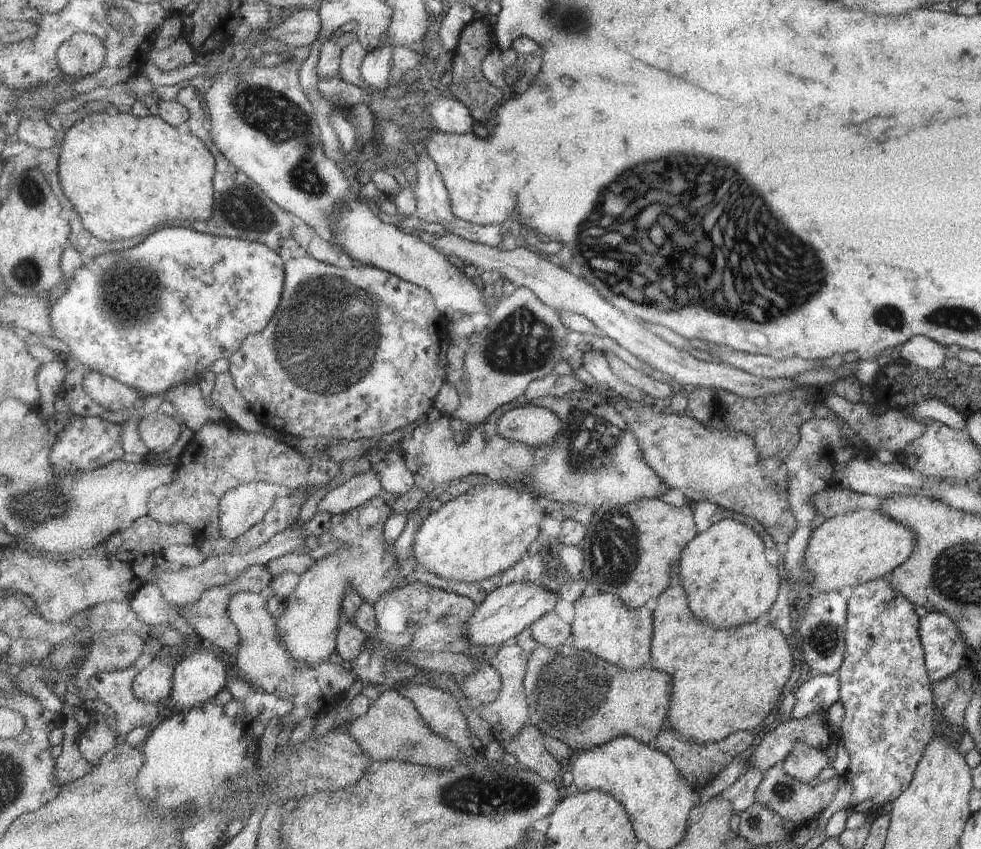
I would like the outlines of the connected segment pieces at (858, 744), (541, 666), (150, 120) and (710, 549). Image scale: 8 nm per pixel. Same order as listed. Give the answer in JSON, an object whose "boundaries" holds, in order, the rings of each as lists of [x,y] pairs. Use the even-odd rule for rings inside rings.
{"boundaries":[[[[887,577],[877,578],[876,580],[866,582],[866,584],[860,584],[848,590],[847,602],[848,602],[848,616],[846,619],[846,646],[845,655],[843,658],[842,666],[838,669],[836,677],[839,682],[839,701],[844,707],[845,714],[841,718],[840,722],[840,735],[836,739],[842,743],[842,746],[846,748],[850,757],[849,770],[845,772],[846,780],[850,780],[854,790],[852,790],[852,800],[848,804],[847,812],[852,813],[860,811],[864,814],[869,808],[876,808],[886,802],[893,802],[897,796],[900,796],[912,782],[914,778],[914,772],[922,756],[924,756],[924,749],[928,746],[929,742],[932,742],[932,738],[935,737],[934,726],[932,725],[932,718],[934,718],[933,694],[931,689],[931,680],[928,678],[925,665],[925,652],[922,648],[922,642],[920,642],[920,617],[915,612],[915,604],[912,604],[908,598],[900,596],[896,590],[892,590],[888,586]]],[[[541,644],[530,657],[528,667],[527,693],[533,724],[546,735],[553,736],[568,744],[577,754],[586,751],[590,752],[590,750],[594,750],[594,748],[598,748],[599,746],[606,746],[612,739],[616,740],[616,738],[620,738],[621,736],[633,736],[636,737],[636,740],[644,741],[644,744],[652,744],[656,738],[659,738],[660,733],[667,726],[670,726],[670,722],[666,724],[666,720],[668,720],[668,714],[670,714],[670,708],[672,708],[672,690],[674,690],[674,676],[668,674],[668,672],[656,670],[652,665],[636,671],[620,668],[620,665],[612,664],[601,656],[580,650],[575,646],[564,645],[554,649]]],[[[94,112],[90,118],[80,120],[67,132],[64,140],[64,148],[59,159],[60,163],[60,178],[66,196],[72,200],[74,206],[78,209],[82,216],[82,220],[86,228],[104,242],[118,242],[118,240],[132,240],[144,234],[150,234],[154,230],[158,230],[160,226],[174,222],[174,220],[212,220],[214,218],[214,208],[216,208],[216,187],[215,176],[217,173],[216,156],[212,154],[212,149],[204,144],[199,136],[194,133],[183,133],[178,130],[173,124],[159,115],[150,114],[150,116],[140,117],[134,115],[132,112],[119,113],[117,115],[108,114],[108,112]]],[[[730,519],[696,535],[684,551],[679,581],[687,588],[692,616],[714,628],[752,624],[774,605],[780,588],[778,569],[766,559],[766,546],[755,529]]]]}

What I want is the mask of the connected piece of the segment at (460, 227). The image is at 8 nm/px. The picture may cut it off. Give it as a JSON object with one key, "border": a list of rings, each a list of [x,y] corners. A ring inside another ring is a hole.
{"border":[[[418,149],[418,152],[420,156],[418,156],[418,160],[416,160],[416,164],[414,165],[416,168],[414,172],[414,189],[418,204],[416,214],[420,216],[422,220],[426,220],[430,223],[443,224],[444,228],[448,230],[448,233],[456,234],[456,236],[460,236],[460,238],[464,240],[493,247],[502,246],[502,244],[504,244],[502,234],[506,228],[498,226],[498,224],[490,226],[477,225],[460,218],[460,216],[454,212],[454,208],[452,208],[450,192],[446,186],[441,168],[434,162],[434,158],[430,156],[428,150]]]}

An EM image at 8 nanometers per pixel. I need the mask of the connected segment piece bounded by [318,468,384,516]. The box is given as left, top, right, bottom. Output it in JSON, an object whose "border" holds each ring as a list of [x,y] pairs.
{"border":[[[371,468],[366,473],[352,477],[347,483],[330,489],[320,501],[318,512],[330,512],[334,516],[344,515],[380,496],[382,490],[384,485],[379,472]]]}

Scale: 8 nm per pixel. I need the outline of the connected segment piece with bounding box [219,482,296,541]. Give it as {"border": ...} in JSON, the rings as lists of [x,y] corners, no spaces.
{"border":[[[261,482],[239,485],[221,500],[219,524],[223,536],[237,541],[260,524],[280,497],[292,496],[295,491],[278,484]]]}

